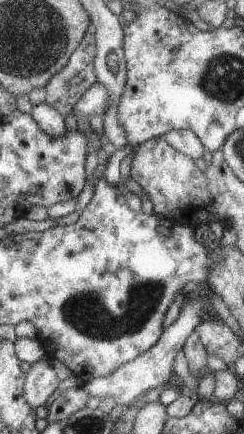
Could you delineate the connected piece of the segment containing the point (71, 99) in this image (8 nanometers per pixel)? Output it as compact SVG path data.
M87 33L71 54L69 62L44 86L46 103L54 106L64 117L74 112L80 96L98 81L94 60L96 36Z

